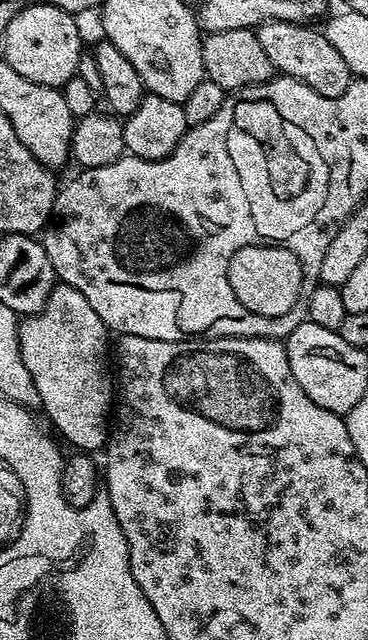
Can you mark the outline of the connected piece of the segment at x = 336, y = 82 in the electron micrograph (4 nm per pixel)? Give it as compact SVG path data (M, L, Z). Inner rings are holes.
M267 21L267 25L256 28L256 33L259 45L263 45L267 52L274 72L295 81L303 81L303 85L315 89L315 93L328 99L338 99L347 93L351 82L349 66L347 61L343 61L343 56L331 46L331 41L327 41L324 30L304 23Z

